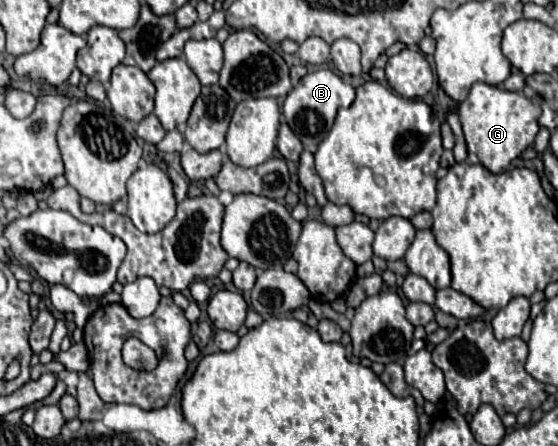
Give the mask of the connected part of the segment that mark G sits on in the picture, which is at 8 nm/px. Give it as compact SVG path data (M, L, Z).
M474 83L468 97L458 105L458 117L468 143L476 145L480 163L492 171L504 171L512 159L516 159L526 147L532 145L538 133L540 109L520 93L506 91L504 87L492 87L486 83Z

